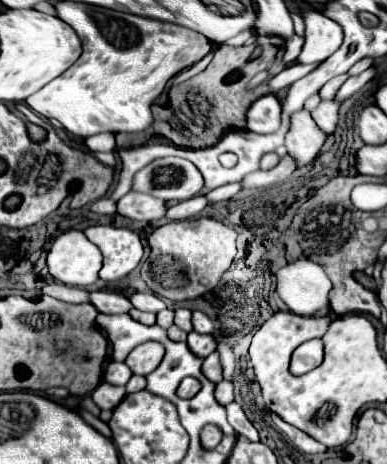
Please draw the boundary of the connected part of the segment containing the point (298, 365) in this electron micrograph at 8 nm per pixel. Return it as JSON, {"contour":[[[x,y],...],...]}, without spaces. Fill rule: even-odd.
{"contour":[[[320,339],[304,341],[300,347],[294,349],[292,361],[290,361],[290,373],[292,375],[304,375],[312,369],[316,369],[322,363],[324,357],[324,345]]]}

